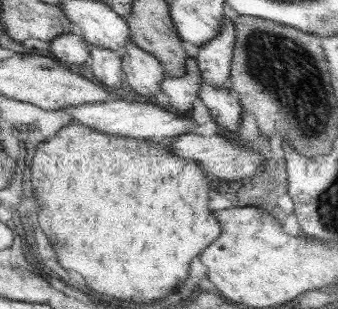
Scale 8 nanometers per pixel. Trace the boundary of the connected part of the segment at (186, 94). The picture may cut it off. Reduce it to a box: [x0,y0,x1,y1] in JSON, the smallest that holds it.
[160,57,201,114]

